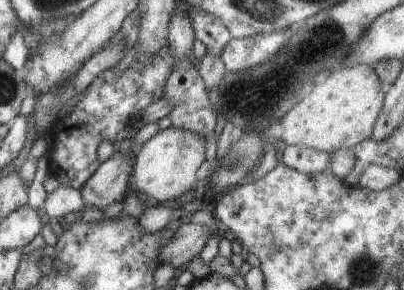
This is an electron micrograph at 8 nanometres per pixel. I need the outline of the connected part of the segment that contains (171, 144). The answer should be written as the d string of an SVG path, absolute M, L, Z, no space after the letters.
M175 126L159 130L157 134L136 149L135 165L132 168L134 185L147 199L155 204L180 198L195 189L197 169L205 161L205 145L208 137Z

